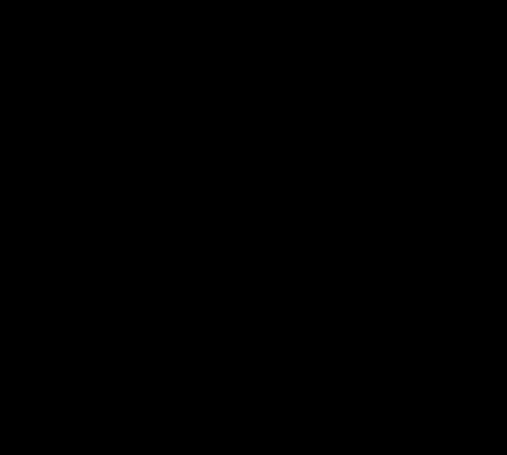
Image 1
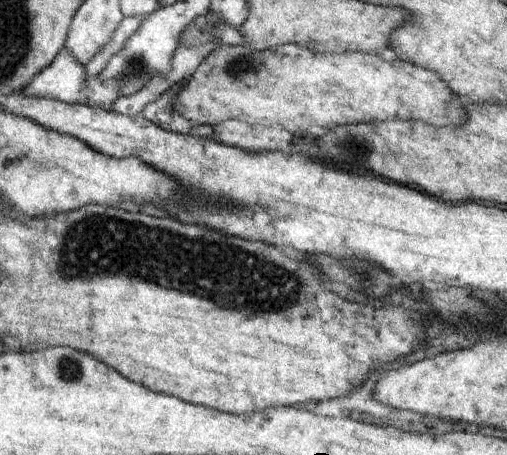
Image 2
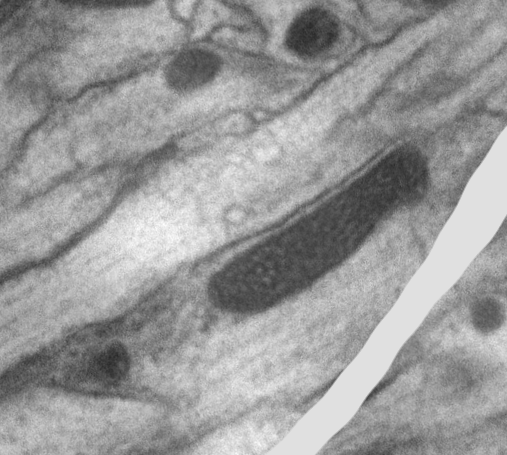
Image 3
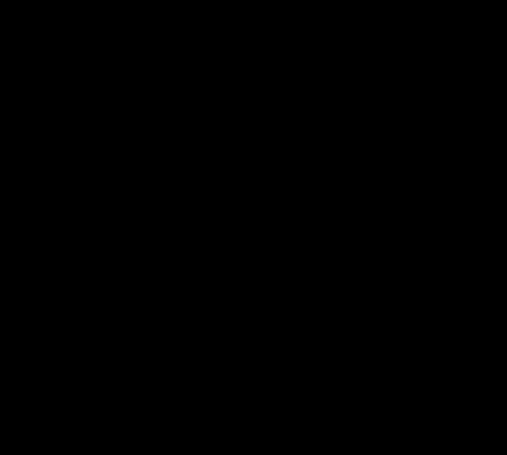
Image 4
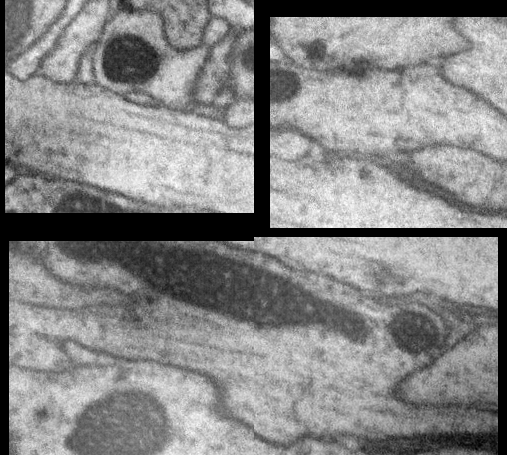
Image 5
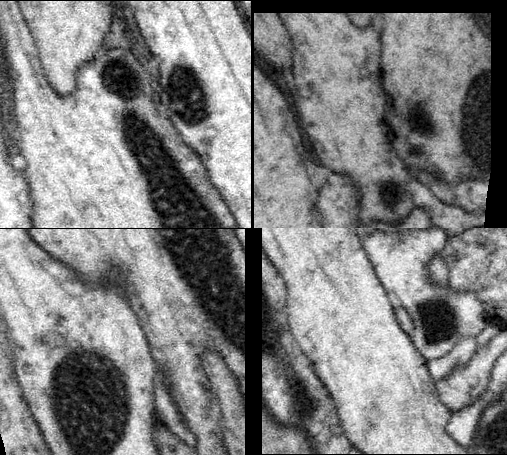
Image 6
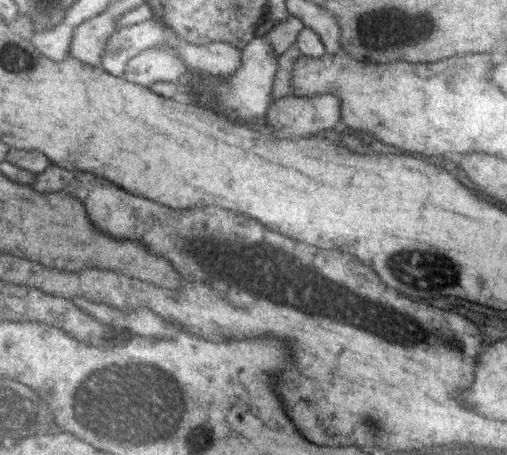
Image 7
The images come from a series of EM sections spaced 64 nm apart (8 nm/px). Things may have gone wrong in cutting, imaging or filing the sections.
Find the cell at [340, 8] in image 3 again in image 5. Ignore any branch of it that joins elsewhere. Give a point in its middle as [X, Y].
[61, 67]

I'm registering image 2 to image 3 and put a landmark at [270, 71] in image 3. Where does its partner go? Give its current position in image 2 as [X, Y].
[182, 93]

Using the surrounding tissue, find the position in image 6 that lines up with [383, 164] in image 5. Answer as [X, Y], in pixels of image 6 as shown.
[290, 111]

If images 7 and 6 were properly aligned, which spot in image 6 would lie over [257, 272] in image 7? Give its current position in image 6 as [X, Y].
[201, 260]

